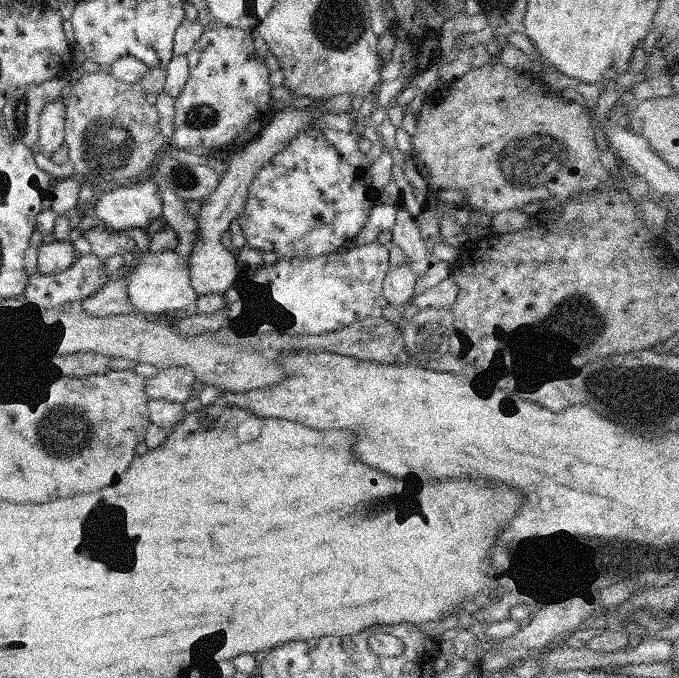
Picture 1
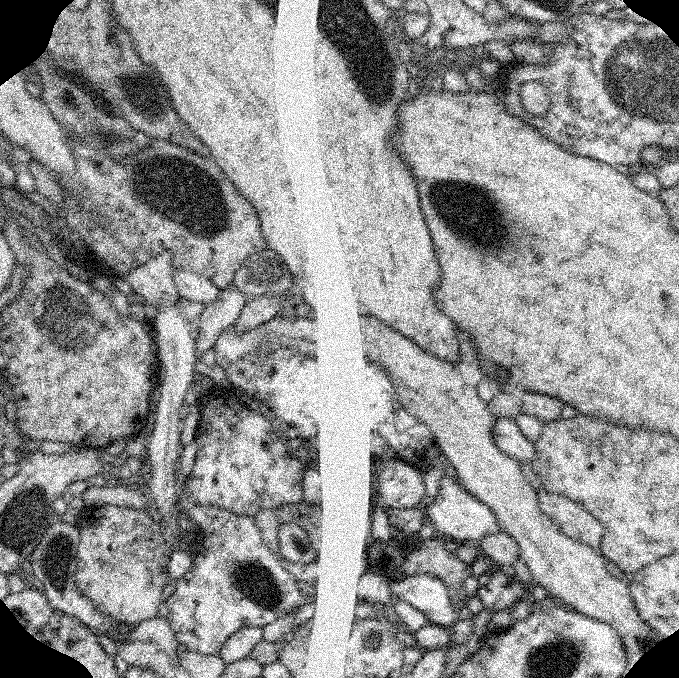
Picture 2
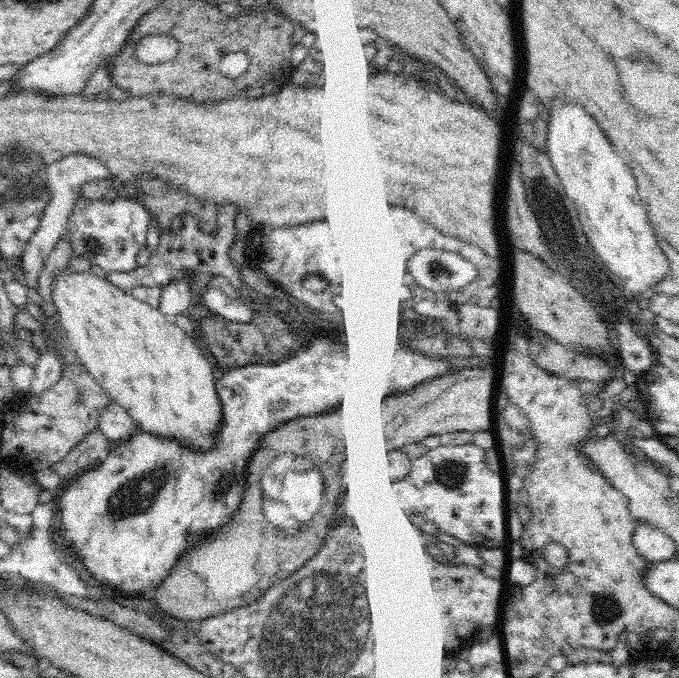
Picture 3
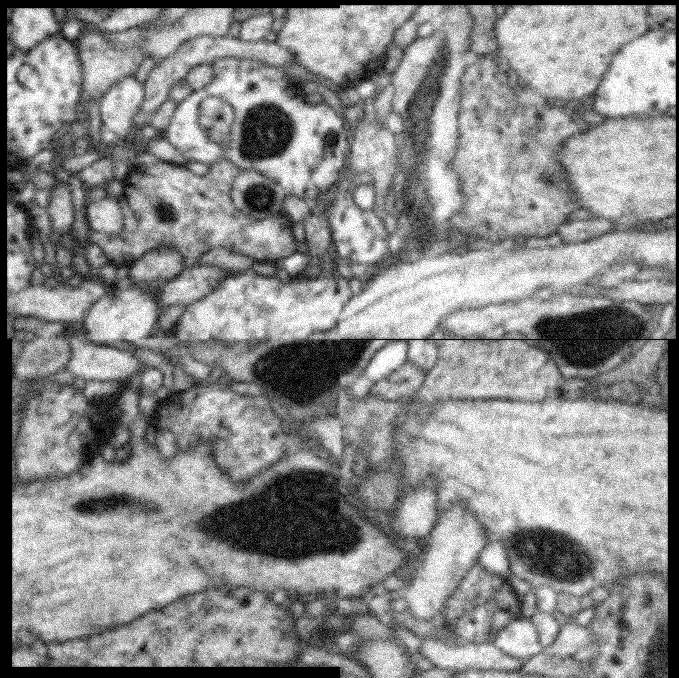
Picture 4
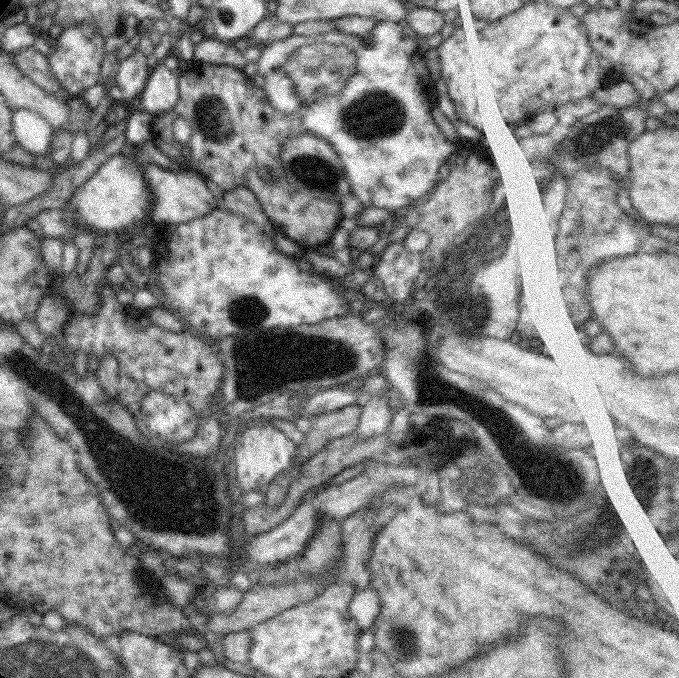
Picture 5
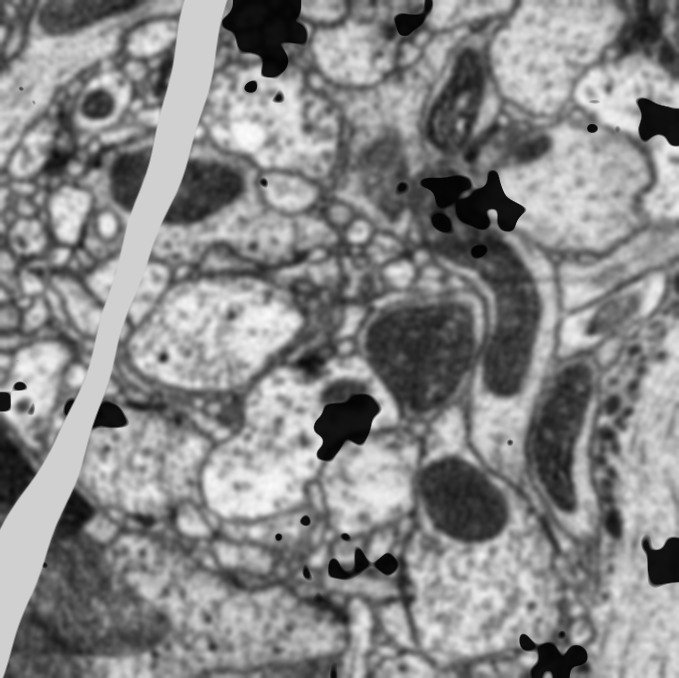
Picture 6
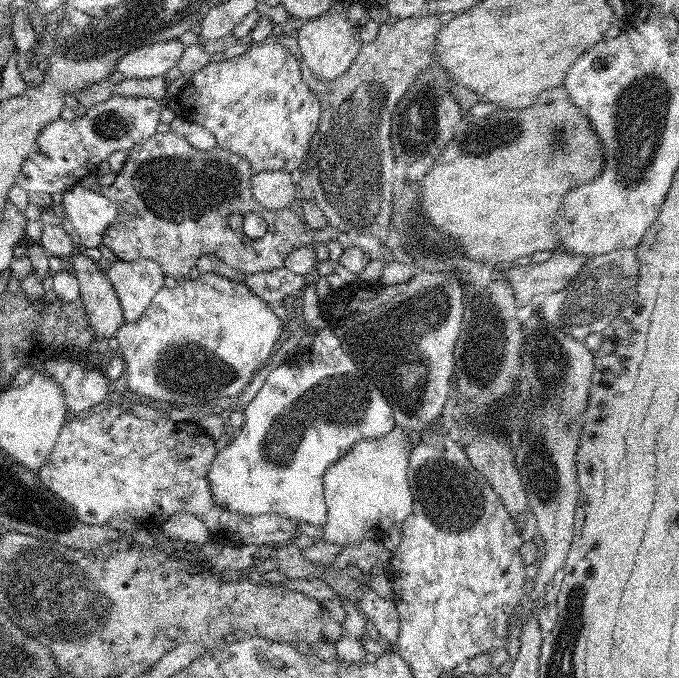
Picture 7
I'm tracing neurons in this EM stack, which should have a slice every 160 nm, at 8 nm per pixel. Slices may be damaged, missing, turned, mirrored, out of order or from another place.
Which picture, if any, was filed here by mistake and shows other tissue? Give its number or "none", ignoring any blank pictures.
3

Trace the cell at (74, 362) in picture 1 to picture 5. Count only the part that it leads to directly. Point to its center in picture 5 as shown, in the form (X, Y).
(14, 185)

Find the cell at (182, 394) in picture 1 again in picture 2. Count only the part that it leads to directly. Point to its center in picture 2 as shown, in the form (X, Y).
(508, 436)

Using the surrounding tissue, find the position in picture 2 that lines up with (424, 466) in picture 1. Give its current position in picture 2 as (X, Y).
(379, 189)

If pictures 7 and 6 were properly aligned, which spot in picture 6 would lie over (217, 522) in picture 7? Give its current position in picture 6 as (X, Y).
(223, 527)

